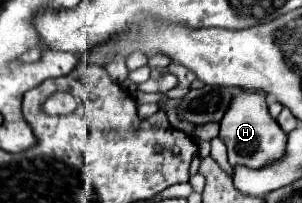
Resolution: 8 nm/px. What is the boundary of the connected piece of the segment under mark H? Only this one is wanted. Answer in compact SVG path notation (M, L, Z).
M238 90L232 96L230 106L220 120L220 140L228 148L228 162L232 166L244 164L252 168L264 166L264 162L272 162L272 158L278 158L286 146L286 134L270 116L266 94L260 90Z

